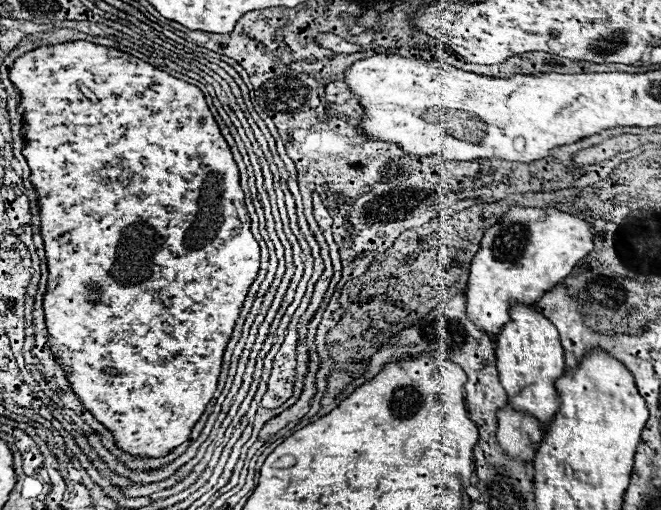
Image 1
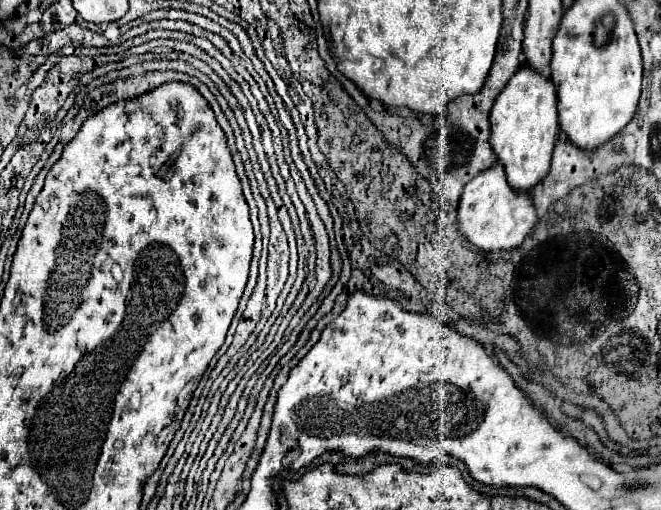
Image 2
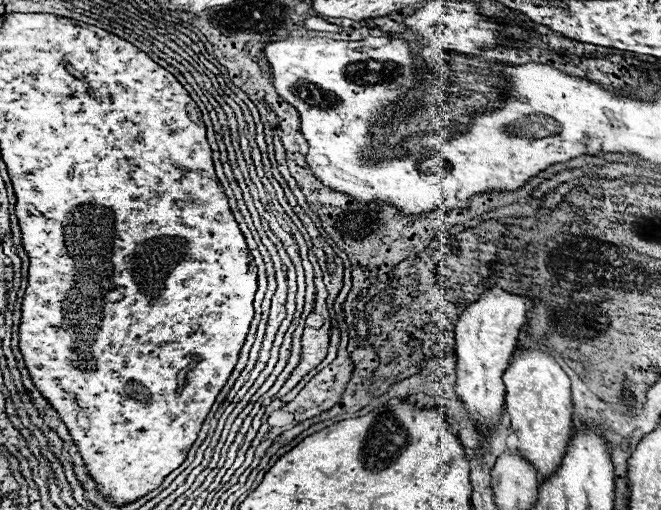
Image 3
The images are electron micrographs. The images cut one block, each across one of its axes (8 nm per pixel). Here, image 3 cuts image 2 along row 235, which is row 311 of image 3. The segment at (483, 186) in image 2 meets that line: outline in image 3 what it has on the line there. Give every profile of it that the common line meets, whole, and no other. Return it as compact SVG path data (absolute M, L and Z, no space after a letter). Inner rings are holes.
M502 288L486 290L472 302L456 322L456 394L474 418L480 432L490 432L504 412L502 374L516 350L520 328L526 324L526 312L534 306L532 298L510 294Z

